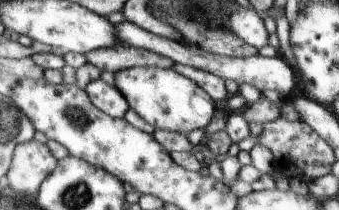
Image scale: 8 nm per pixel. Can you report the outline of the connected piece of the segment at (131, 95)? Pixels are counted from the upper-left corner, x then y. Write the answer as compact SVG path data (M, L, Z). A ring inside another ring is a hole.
M132 67L115 74L115 81L115 85L122 90L131 107L158 130L188 135L196 129L206 129L214 121L214 115L218 109L218 103L214 97L190 77L174 71L174 68Z

